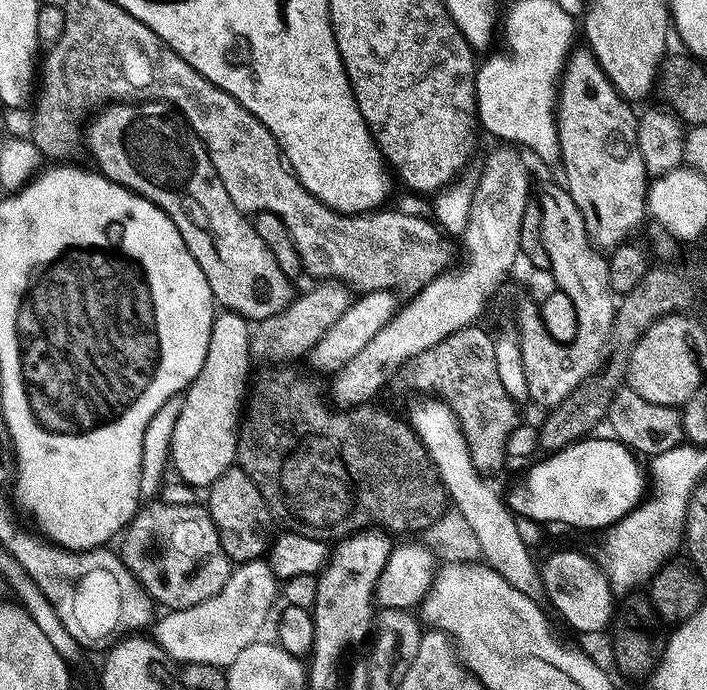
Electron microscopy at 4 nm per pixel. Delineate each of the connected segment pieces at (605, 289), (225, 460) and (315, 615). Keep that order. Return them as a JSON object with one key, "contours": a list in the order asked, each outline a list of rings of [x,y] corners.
{"contours":[[[[544,184],[540,188],[538,203],[542,210],[542,242],[550,258],[550,275],[556,279],[555,287],[574,302],[578,334],[569,344],[549,343],[548,369],[544,376],[529,374],[526,378],[531,403],[545,406],[562,402],[586,377],[601,369],[617,306],[609,280],[609,261],[588,237],[586,222],[578,206],[574,206],[574,198],[570,198],[567,187],[557,184]]],[[[220,310],[215,313],[210,342],[202,370],[183,393],[184,405],[178,426],[172,435],[170,464],[182,484],[204,490],[213,484],[236,460],[238,429],[242,423],[242,405],[250,384],[248,367],[254,364],[252,328],[249,321],[236,312]]],[[[370,527],[345,536],[331,549],[328,563],[316,576],[316,603],[310,609],[314,626],[311,671],[335,674],[345,663],[344,652],[369,639],[374,628],[376,583],[393,547],[394,540],[389,533]]]]}

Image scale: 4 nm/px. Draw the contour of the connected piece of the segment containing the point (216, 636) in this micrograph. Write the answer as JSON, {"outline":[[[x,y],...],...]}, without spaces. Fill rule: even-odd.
{"outline":[[[267,559],[248,561],[242,565],[233,567],[228,573],[226,586],[218,590],[206,602],[198,602],[198,606],[189,608],[177,608],[175,610],[165,611],[164,617],[153,626],[150,631],[151,639],[155,640],[156,645],[164,651],[165,657],[169,661],[176,660],[180,664],[189,664],[190,662],[206,662],[210,666],[218,666],[227,669],[229,664],[246,650],[246,646],[257,643],[260,627],[266,620],[266,614],[270,606],[278,600],[278,579]]]}

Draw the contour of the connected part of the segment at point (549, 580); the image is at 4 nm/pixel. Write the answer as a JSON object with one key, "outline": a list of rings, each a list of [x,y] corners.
{"outline":[[[564,548],[561,552],[552,552],[545,558],[539,569],[543,595],[548,595],[556,612],[576,632],[600,632],[609,627],[614,616],[612,595],[614,589],[608,583],[608,577],[599,563],[580,552],[571,552]]]}

